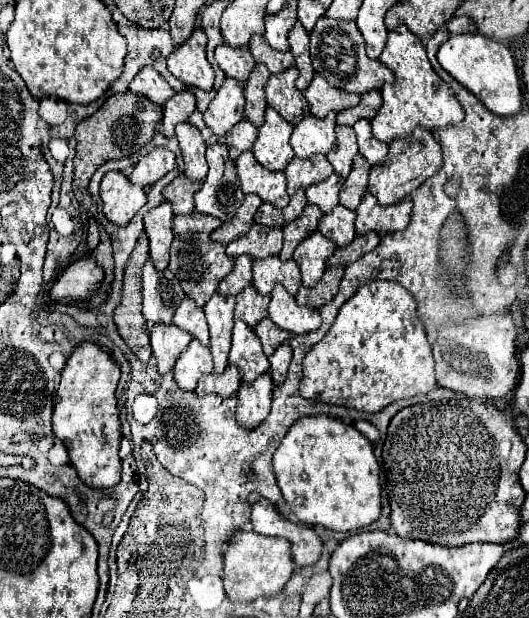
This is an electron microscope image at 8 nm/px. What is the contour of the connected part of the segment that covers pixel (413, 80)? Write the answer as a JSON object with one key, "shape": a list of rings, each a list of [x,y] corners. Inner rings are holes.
{"shape":[[[399,25],[389,31],[389,39],[379,61],[395,73],[395,81],[383,85],[383,105],[371,121],[373,133],[379,141],[391,143],[397,137],[407,137],[417,125],[433,131],[463,121],[463,107],[459,107],[455,93],[447,83],[443,83],[443,79],[439,79],[439,75],[435,75],[421,39],[413,35],[407,25]]]}

